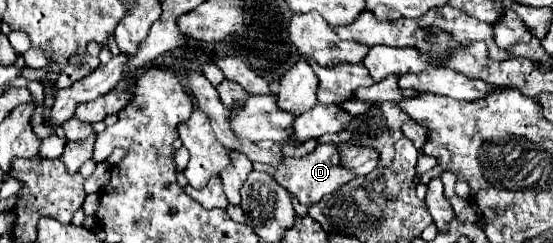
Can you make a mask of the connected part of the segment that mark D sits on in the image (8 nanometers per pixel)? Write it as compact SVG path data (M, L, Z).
M318 144L314 148L314 152L308 152L302 158L282 158L282 166L278 166L274 180L282 188L286 188L290 194L294 194L300 200L300 204L308 206L308 204L320 202L322 196L326 196L326 194L334 194L344 184L354 180L354 176L356 174L350 168L344 168L338 148L334 144Z

